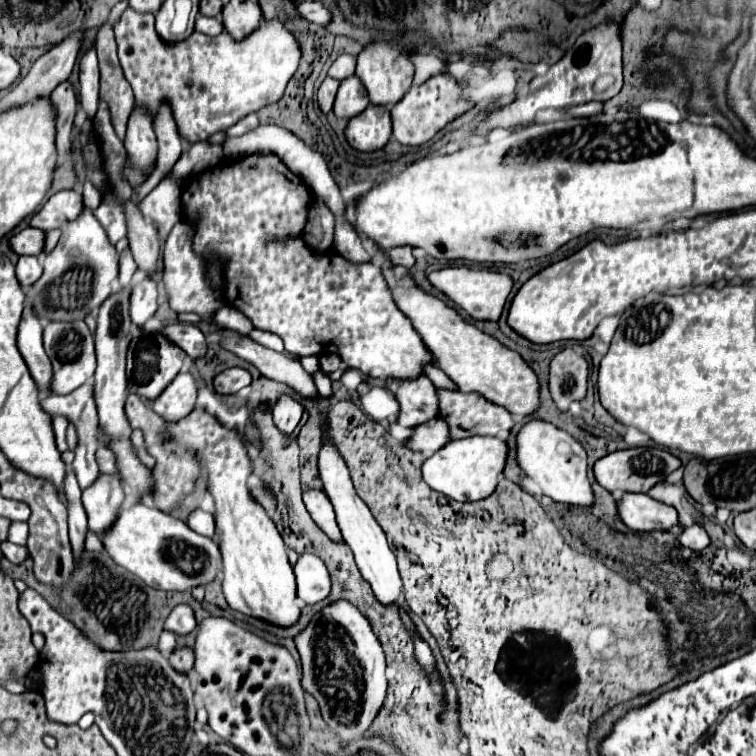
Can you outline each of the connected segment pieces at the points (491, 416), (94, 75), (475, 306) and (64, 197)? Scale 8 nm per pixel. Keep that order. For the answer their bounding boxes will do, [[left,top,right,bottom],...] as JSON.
[[439,391,515,439],[79,49,99,119],[427,267,513,321],[29,191,83,231]]

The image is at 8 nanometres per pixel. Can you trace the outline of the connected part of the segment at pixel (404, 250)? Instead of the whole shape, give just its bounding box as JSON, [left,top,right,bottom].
[385,247,415,269]

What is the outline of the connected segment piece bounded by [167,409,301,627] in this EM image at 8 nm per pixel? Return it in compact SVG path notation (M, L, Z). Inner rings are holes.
M197 409L187 415L187 419L167 425L167 429L173 435L169 449L177 453L193 449L197 455L205 457L203 473L217 507L215 521L221 529L223 593L229 607L277 627L293 627L301 617L301 609L295 603L297 587L293 567L289 565L287 547L277 527L267 517L265 509L249 495L247 477L251 475L251 461L245 443L237 437L237 431L225 429L215 417Z

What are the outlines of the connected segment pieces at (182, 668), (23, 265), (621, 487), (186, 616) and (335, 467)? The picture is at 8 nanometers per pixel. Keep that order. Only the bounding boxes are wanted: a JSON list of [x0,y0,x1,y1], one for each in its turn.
[[169,647,193,673],[17,257,43,289],[593,447,681,493],[165,605,197,635],[319,443,403,605]]

